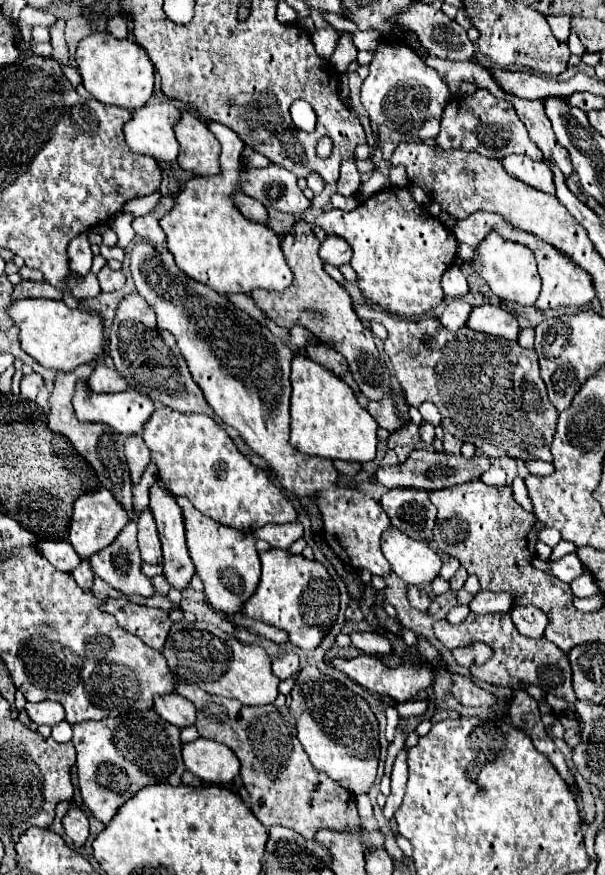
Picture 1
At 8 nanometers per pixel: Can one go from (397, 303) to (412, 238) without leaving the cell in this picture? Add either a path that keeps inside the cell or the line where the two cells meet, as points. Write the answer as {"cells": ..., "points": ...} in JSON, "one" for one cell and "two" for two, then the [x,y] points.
{"cells":"one","points":[[393,275]]}

